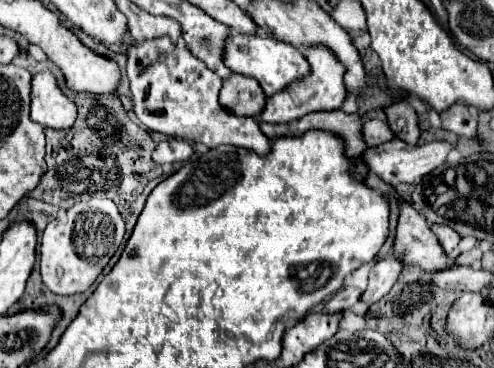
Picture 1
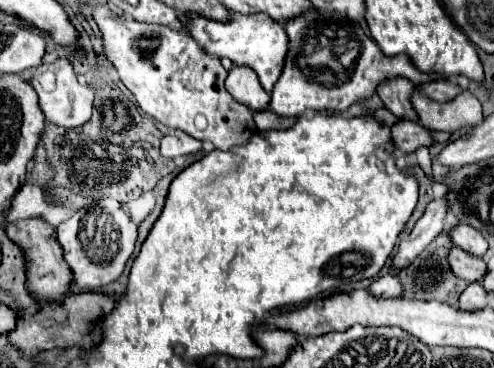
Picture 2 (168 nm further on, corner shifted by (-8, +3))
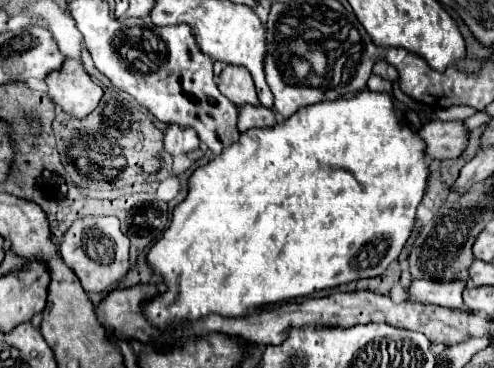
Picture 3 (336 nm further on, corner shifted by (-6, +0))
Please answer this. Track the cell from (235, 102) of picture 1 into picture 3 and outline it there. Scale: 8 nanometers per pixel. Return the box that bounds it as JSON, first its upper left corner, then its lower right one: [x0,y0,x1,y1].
[218,65,260,107]

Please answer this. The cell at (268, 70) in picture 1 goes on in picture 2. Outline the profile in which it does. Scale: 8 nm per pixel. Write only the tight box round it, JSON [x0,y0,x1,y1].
[184,12,288,92]

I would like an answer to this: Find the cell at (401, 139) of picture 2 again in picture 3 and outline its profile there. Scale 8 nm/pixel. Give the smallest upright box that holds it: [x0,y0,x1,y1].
[418,119,468,159]

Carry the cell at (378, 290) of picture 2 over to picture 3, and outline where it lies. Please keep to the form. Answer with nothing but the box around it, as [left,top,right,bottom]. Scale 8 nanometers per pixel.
[406,281,464,309]

